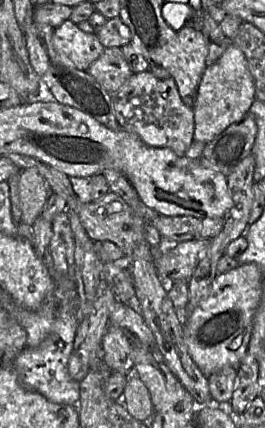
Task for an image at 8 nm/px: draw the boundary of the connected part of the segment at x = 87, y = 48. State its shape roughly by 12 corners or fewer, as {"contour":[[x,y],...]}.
{"contour":[[70,19],[55,28],[63,62],[83,71],[105,50]]}

